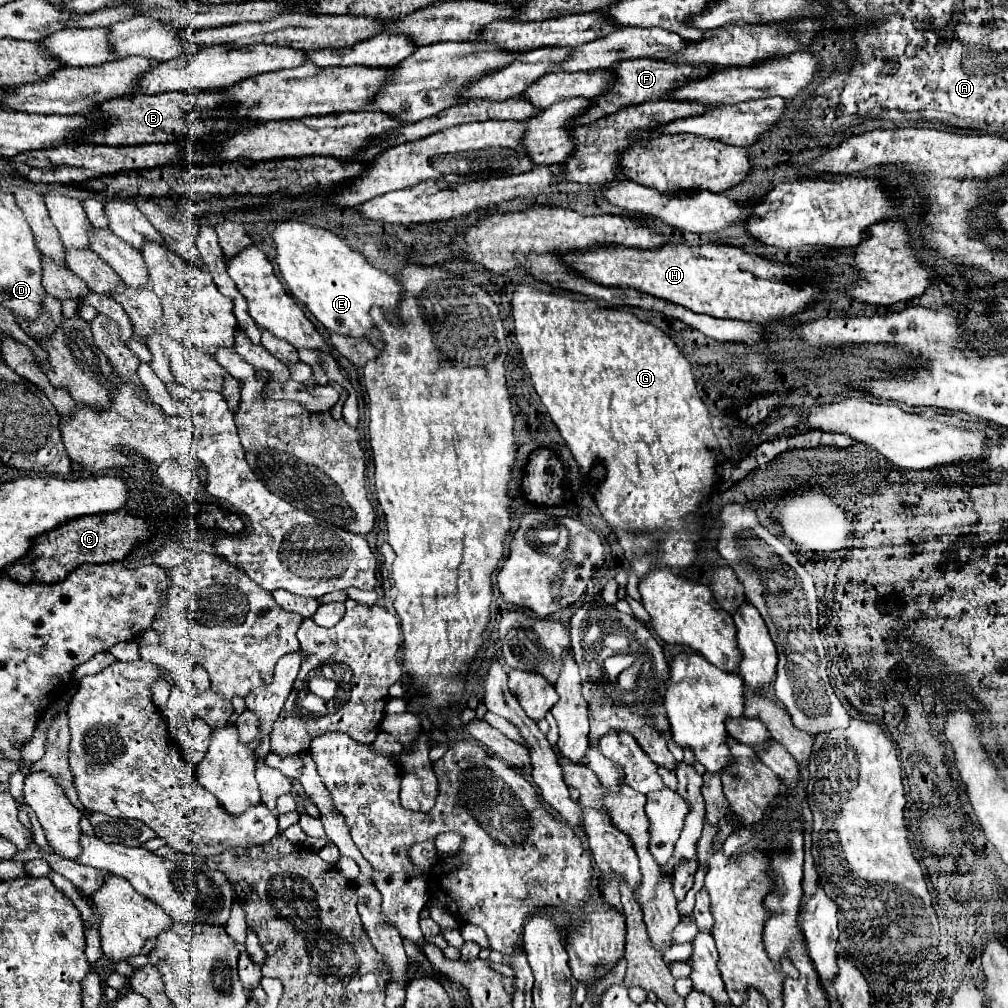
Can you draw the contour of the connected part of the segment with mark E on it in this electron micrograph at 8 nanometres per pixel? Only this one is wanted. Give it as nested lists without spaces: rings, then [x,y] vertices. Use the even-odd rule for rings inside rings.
[[[286,219],[276,223],[272,239],[276,245],[276,263],[290,293],[302,301],[328,331],[366,337],[366,331],[374,327],[370,319],[372,305],[390,313],[396,311],[402,291],[398,281],[368,265],[362,253],[354,253],[344,239],[332,231],[316,229],[306,221]]]

